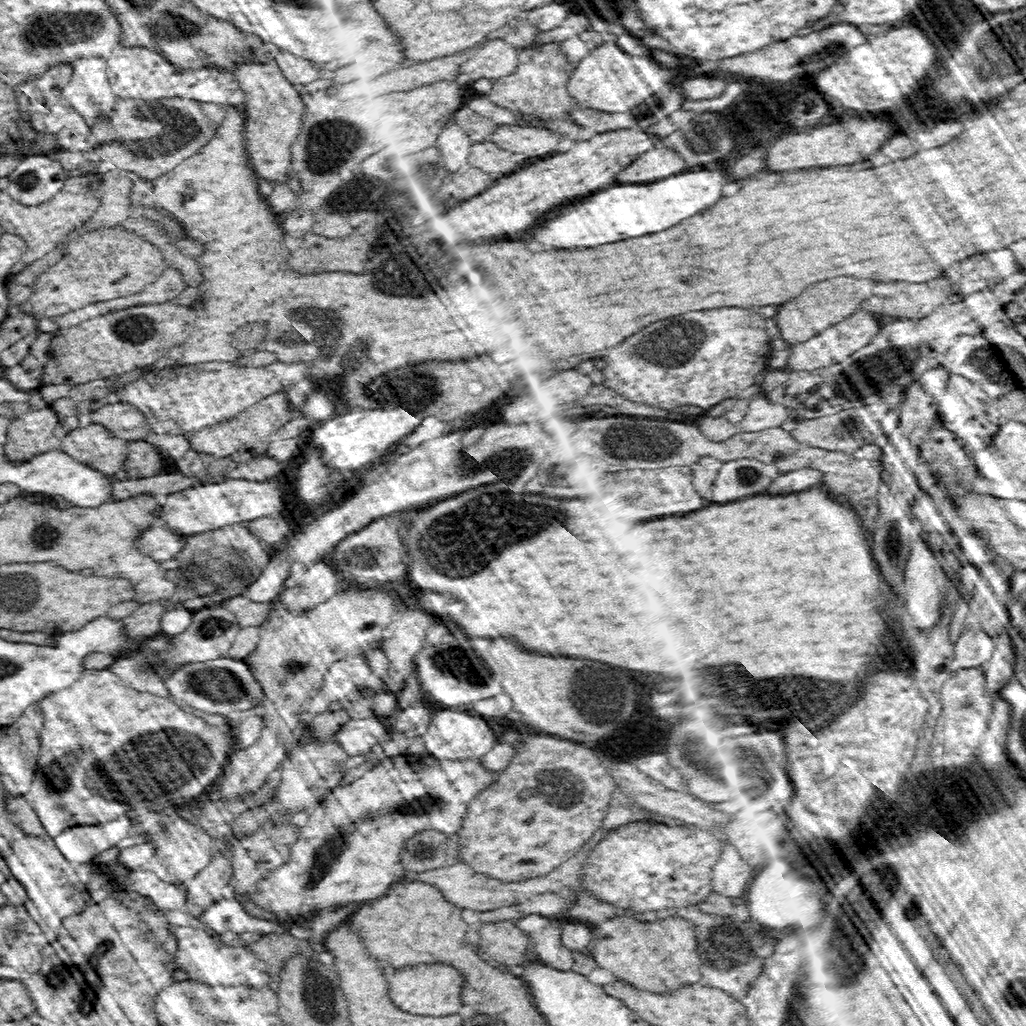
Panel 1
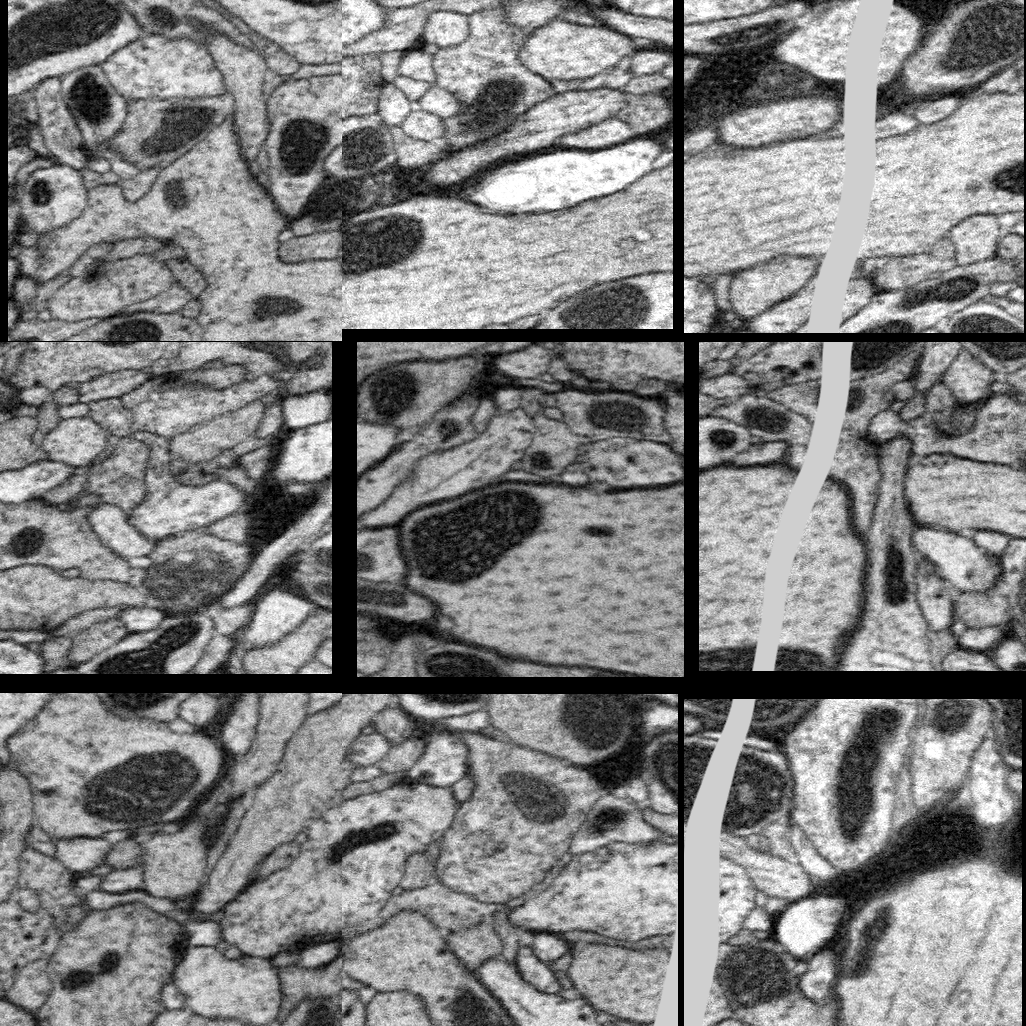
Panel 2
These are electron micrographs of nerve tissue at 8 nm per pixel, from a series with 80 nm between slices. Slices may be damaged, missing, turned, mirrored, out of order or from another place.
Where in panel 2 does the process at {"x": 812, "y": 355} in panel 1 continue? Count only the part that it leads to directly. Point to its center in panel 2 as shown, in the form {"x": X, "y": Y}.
{"x": 852, "y": 295}

